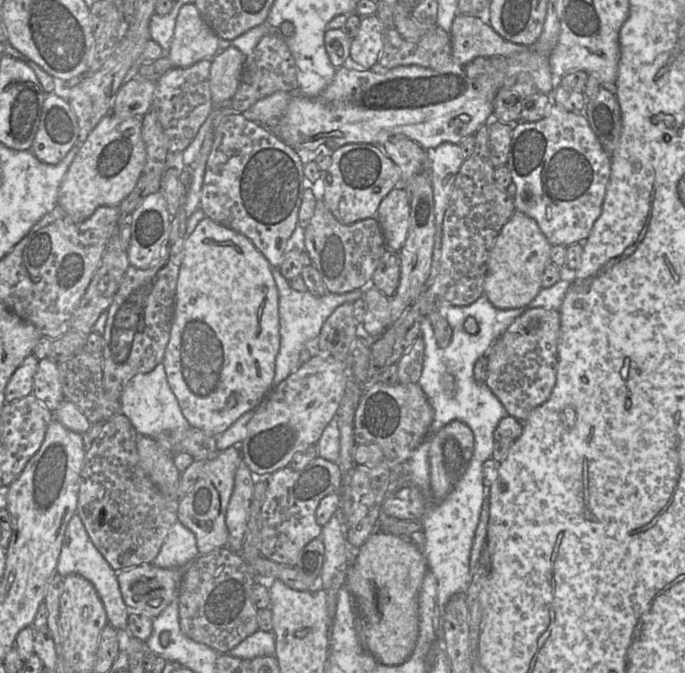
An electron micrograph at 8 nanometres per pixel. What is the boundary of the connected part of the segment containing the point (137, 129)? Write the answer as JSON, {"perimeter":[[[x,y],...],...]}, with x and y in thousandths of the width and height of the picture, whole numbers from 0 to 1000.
{"perimeter":[[[161,166],[131,196],[118,215],[86,279],[85,302],[109,331],[128,325],[146,306],[174,308],[193,285],[209,257],[213,221],[206,199],[207,174],[172,174]]]}

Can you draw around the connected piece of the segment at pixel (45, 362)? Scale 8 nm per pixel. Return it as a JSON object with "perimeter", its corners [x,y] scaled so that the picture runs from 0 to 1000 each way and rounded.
{"perimeter":[[[72,530],[57,535],[47,585],[74,612],[95,593],[83,539]]]}

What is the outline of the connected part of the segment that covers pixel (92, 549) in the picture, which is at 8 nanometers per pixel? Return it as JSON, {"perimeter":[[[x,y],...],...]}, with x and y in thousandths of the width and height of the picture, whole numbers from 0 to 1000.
{"perimeter":[[[109,762],[102,771],[93,793],[92,810],[85,831],[82,851],[88,856],[112,853],[134,866],[155,908],[158,927],[177,941],[184,941],[187,915],[191,906],[181,896],[168,850],[134,807],[117,768]]]}

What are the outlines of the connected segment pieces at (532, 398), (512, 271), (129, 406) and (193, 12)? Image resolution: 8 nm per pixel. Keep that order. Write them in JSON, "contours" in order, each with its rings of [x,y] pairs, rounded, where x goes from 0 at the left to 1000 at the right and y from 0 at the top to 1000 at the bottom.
{"contours":[[[[774,458],[752,473],[708,527],[712,532],[708,569],[740,614],[758,626],[766,626],[781,606],[793,600],[810,574],[816,493],[816,461]]],[[[750,314],[715,371],[707,438],[728,459],[759,458],[772,452],[791,429],[791,409],[803,389],[804,367],[780,325]]],[[[235,538],[222,551],[197,557],[184,572],[175,590],[177,614],[182,617],[203,646],[226,651],[239,640],[279,634],[266,615],[258,591],[250,581]]],[[[283,4],[264,10],[250,68],[241,80],[253,100],[270,101],[321,77],[320,53],[292,22]]]]}

